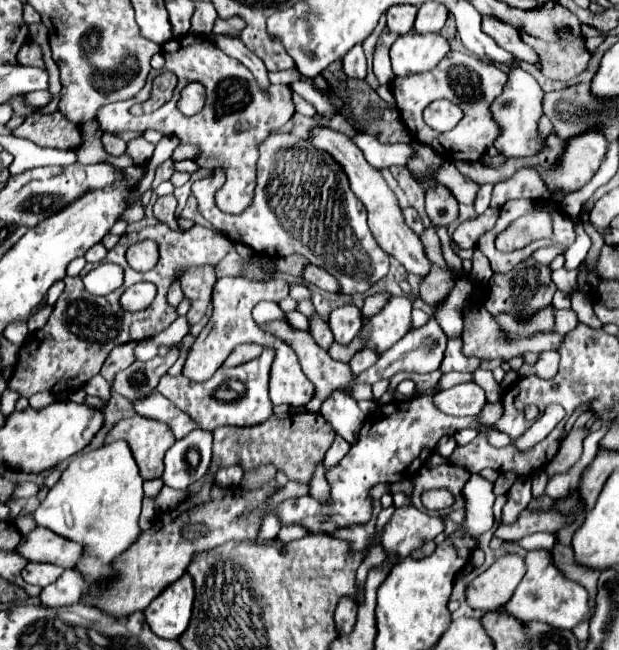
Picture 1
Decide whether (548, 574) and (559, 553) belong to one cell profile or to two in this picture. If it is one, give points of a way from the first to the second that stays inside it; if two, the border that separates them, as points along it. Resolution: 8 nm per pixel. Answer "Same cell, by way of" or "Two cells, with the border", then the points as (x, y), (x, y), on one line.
Two cells, with the border (550, 551), (552, 563), (557, 567), (557, 570), (565, 578), (579, 582), (588, 590), (591, 612)

